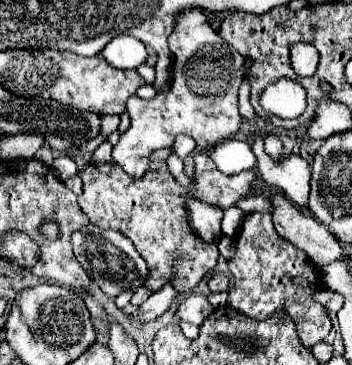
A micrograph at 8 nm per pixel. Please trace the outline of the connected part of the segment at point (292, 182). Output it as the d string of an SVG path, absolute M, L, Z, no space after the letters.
M257 130L253 139L253 153L257 157L257 175L267 185L285 191L285 195L295 205L307 207L311 165L299 155L289 155L283 163L275 163L263 149L265 137L263 130Z

